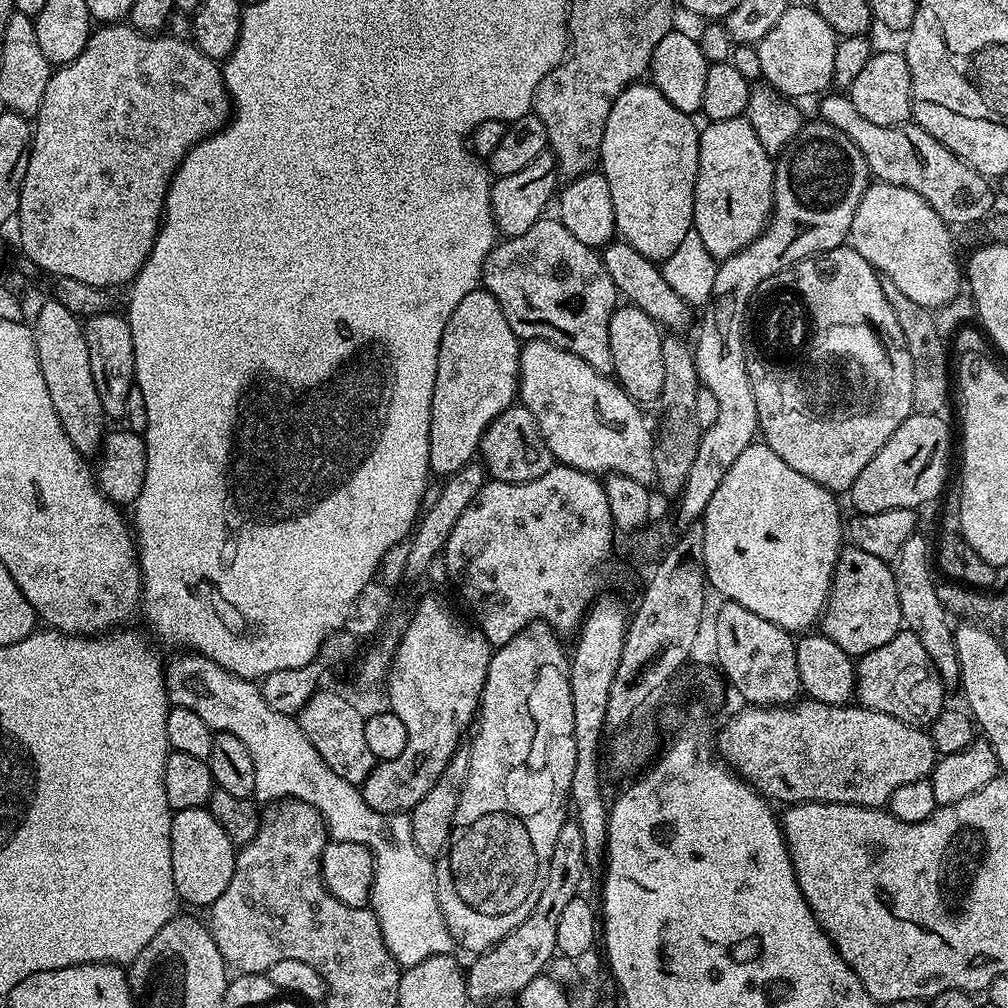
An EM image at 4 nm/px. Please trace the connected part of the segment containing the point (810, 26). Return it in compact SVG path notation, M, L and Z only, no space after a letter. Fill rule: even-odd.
M793 3L788 7L786 14L778 18L774 30L770 30L770 34L766 34L766 38L762 38L754 48L756 64L764 75L761 76L763 83L785 98L816 98L833 87L836 31L816 8L804 4Z

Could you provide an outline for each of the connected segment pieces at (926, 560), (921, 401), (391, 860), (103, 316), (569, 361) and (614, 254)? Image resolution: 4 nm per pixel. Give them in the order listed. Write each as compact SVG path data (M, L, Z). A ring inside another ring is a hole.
M920 534L909 537L894 559L892 569L895 574L895 586L898 589L898 606L902 610L904 619L903 627L914 633L918 642L922 642L922 647L926 650L926 654L930 654L930 662L934 662L945 686L959 685L960 667L958 652L954 646L956 637L954 624L948 611L942 606L942 601L938 599L937 583L930 572L932 562L929 541L927 544Z
M881 275L882 294L886 294L886 302L894 310L894 318L898 318L898 327L902 329L902 338L906 338L906 346L910 350L910 358L914 366L914 398L912 410L918 416L939 416L948 404L948 384L950 388L950 368L948 372L948 352L944 349L942 329L937 317L929 309L918 305L898 290L897 284L890 278Z
M199 654L188 655L192 656L176 656L166 664L168 675L166 683L171 707L185 708L198 714L198 718L202 718L202 722L206 722L206 726L210 726L213 733L234 734L234 738L238 738L242 746L250 750L250 762L254 762L255 799L261 805L268 806L277 800L289 798L306 802L314 806L318 814L322 814L324 824L328 828L328 835L332 840L358 842L372 851L376 873L372 883L370 907L376 913L386 946L392 957L400 964L401 969L413 968L418 962L431 956L449 955L453 951L454 941L436 897L436 864L429 857L423 856L418 846L414 846L411 819L407 815L399 815L395 819L396 828L390 829L388 836L379 836L381 825L385 824L386 817L378 810L370 810L370 806L366 806L363 791L359 787L346 782L346 778L338 778L338 774L334 774L334 770L330 770L326 762L322 762L322 754L318 754L318 750L310 746L310 738L306 738L299 719L272 710L267 705L261 689L253 681L243 680L240 676L230 674L230 670L218 666L218 662L210 658Z
M116 310L89 316L83 321L86 347L90 356L90 369L97 386L98 396L108 418L123 417L130 390L134 386L134 338L130 334L127 315L116 313Z
M530 340L520 350L520 383L518 400L530 410L540 428L545 446L561 464L569 464L593 474L619 474L634 478L634 482L651 485L656 479L654 470L654 432L644 421L641 405L630 399L612 376L603 376L578 354L562 350L545 340Z
M623 238L613 239L605 244L602 249L602 259L606 266L606 274L610 274L617 293L627 303L635 304L646 314L650 314L650 318L655 324L659 324L661 329L684 330L680 328L688 324L690 305L682 298L678 298L678 294L674 294L670 286L666 286L663 271L653 261L638 254L638 250L634 250L634 246L630 246Z

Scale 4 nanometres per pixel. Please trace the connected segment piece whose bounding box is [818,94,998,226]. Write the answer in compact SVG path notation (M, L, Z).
M832 95L819 97L819 119L834 126L834 130L842 130L842 134L846 134L846 138L850 138L850 142L862 150L862 158L866 158L869 173L879 183L906 187L921 195L949 226L972 224L980 219L983 221L993 211L992 203L998 200L993 181L946 150L946 146L934 138L934 134L926 134L926 130L922 130L915 122L878 126L858 114L851 95Z

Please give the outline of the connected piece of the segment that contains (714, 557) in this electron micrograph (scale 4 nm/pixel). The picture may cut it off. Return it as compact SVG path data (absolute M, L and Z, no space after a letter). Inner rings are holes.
M753 442L738 454L738 462L726 470L726 478L722 478L722 486L714 490L714 498L710 498L710 506L706 506L703 514L705 524L705 544L704 544L704 574L709 585L712 584L721 592L724 600L738 602L738 606L746 606L746 610L754 610L761 618L766 618L766 622L774 622L774 626L785 628L787 632L793 634L804 634L808 628L817 623L824 614L824 605L828 602L828 596L832 592L832 575L836 572L836 560L840 557L840 549L846 540L846 524L840 521L840 508L836 505L837 497L828 488L818 486L818 482L810 482L798 470L793 470L791 466L786 466L774 450L770 450L763 442Z

